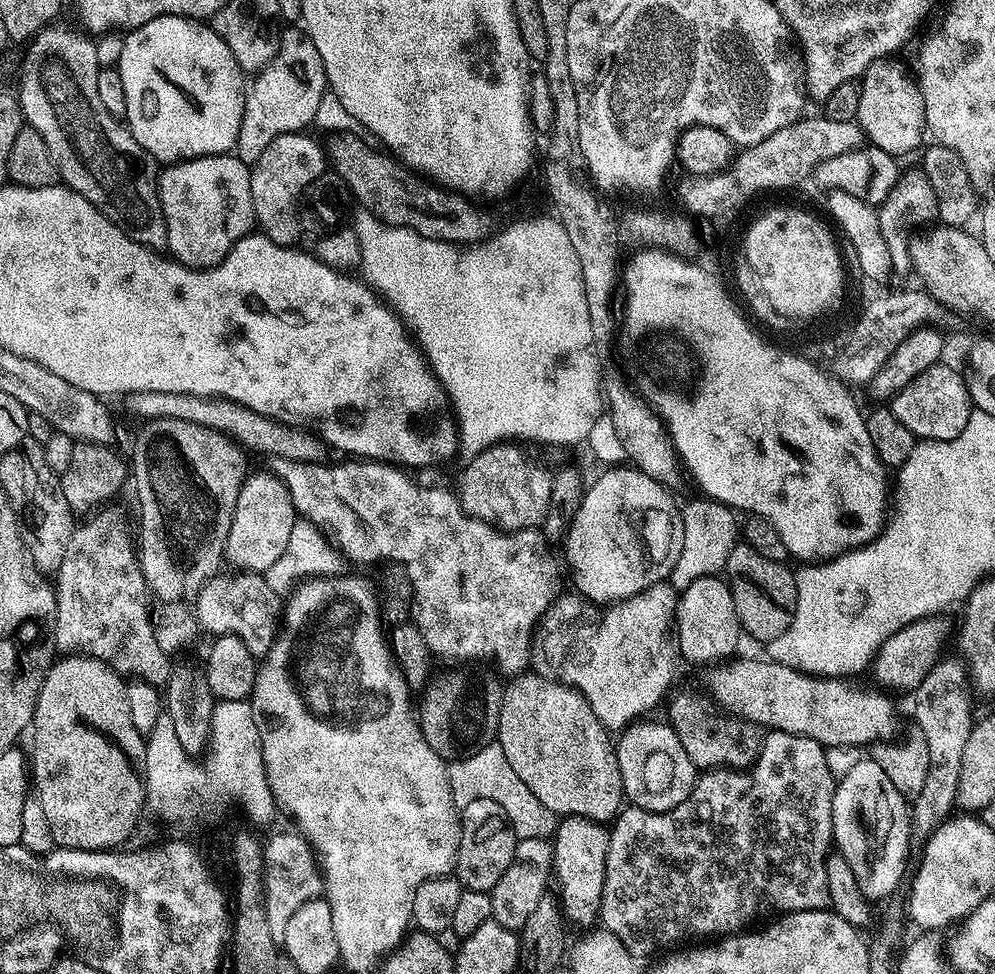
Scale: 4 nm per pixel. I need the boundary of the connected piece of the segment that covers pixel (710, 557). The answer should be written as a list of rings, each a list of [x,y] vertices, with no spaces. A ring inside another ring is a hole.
[[[699,498],[688,505],[683,505],[681,516],[683,518],[682,552],[678,562],[675,563],[668,582],[677,592],[686,592],[694,582],[719,575],[729,558],[730,550],[738,542],[740,526],[737,515],[731,508],[707,498]]]

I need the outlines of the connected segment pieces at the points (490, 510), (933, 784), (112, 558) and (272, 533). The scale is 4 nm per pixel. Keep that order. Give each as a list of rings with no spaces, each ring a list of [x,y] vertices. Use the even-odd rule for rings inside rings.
[[[516,442],[495,444],[482,454],[467,461],[460,476],[458,495],[460,505],[468,515],[506,532],[517,532],[520,528],[540,528],[550,506],[550,482],[552,472],[540,468]]]
[[[959,655],[947,656],[936,661],[930,674],[926,674],[924,681],[914,690],[916,705],[912,708],[912,716],[916,719],[921,734],[924,735],[921,737],[930,754],[930,770],[925,785],[911,805],[910,812],[914,817],[915,827],[917,824],[924,834],[931,833],[933,828],[949,819],[954,812],[952,807],[957,807],[962,753],[966,742],[970,739],[970,730],[974,723],[974,715],[972,716],[974,688],[970,683],[970,668]]]
[[[116,503],[99,507],[84,524],[79,523],[66,546],[54,578],[57,602],[55,644],[61,653],[91,655],[106,661],[122,676],[164,686],[172,672],[172,660],[158,645],[156,626],[144,602],[149,600],[150,593],[140,566],[133,521],[131,524],[127,510]]]
[[[266,470],[258,476],[249,475],[234,506],[234,518],[224,547],[225,561],[241,568],[239,571],[244,574],[267,573],[293,543],[292,531],[297,523],[296,507],[279,477]]]

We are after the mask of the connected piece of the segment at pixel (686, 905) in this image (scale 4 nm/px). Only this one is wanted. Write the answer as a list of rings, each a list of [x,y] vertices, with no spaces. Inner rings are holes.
[[[769,731],[767,735],[760,741],[760,757],[752,763],[747,770],[737,770],[731,766],[726,768],[714,768],[705,771],[703,774],[697,775],[696,785],[692,788],[691,794],[686,798],[686,802],[682,802],[678,806],[674,806],[674,810],[669,812],[647,812],[641,808],[634,808],[625,806],[620,809],[620,815],[611,823],[610,835],[608,838],[608,853],[606,854],[606,878],[602,886],[602,898],[600,899],[600,915],[598,917],[599,923],[607,931],[612,932],[620,939],[626,946],[626,950],[630,950],[630,954],[637,958],[648,956],[651,952],[656,952],[659,948],[664,948],[667,944],[676,944],[679,940],[684,940],[687,936],[704,936],[700,938],[723,938],[729,934],[739,933],[741,930],[747,929],[751,920],[756,920],[759,916],[764,916],[767,912],[776,912],[772,914],[787,914],[789,912],[805,912],[806,910],[818,910],[819,908],[827,909],[830,905],[830,886],[826,880],[826,872],[828,870],[828,863],[830,853],[834,848],[834,841],[832,838],[832,811],[834,810],[834,794],[836,793],[836,786],[838,783],[837,773],[832,773],[832,768],[828,765],[829,753],[826,751],[823,744],[814,742],[814,738],[806,738],[798,734],[786,734],[785,732]]]

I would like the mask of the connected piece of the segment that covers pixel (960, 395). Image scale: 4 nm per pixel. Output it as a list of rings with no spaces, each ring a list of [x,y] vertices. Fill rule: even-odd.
[[[948,362],[930,366],[910,386],[903,388],[890,401],[894,418],[910,430],[917,441],[921,440],[953,440],[966,430],[966,422],[974,411],[974,405],[968,393],[968,381],[963,375],[959,376]]]

